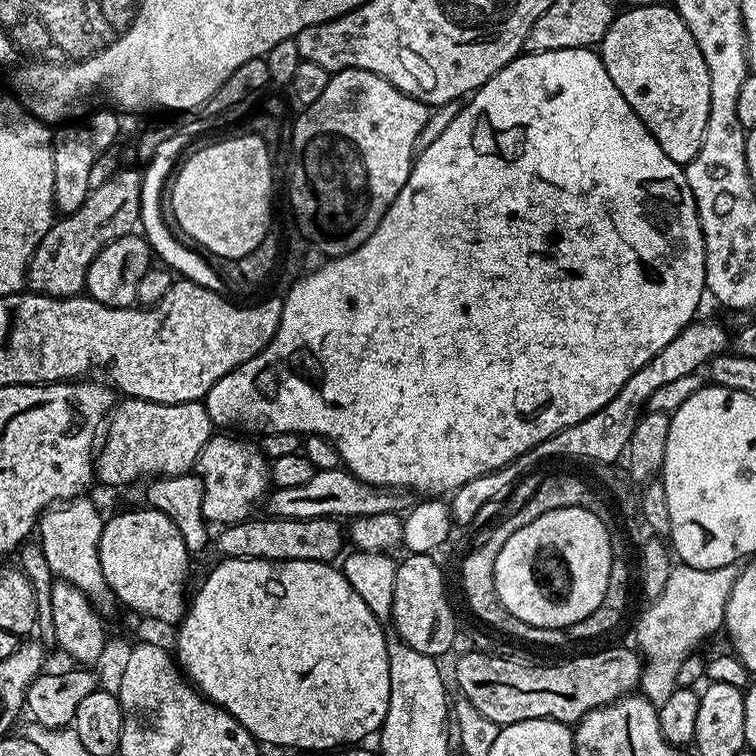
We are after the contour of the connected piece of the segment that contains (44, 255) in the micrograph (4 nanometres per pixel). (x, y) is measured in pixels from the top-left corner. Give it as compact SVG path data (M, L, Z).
M121 166L102 186L93 188L92 192L82 202L78 210L61 215L59 219L52 223L50 230L38 242L34 254L28 263L26 273L26 284L33 292L40 292L44 296L79 296L85 291L84 283L90 262L102 251L107 244L114 242L118 238L129 235L133 231L132 227L140 224L140 195L142 194L142 172L138 167L127 168Z

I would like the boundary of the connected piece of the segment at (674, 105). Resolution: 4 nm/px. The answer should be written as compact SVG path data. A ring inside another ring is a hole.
M640 4L613 19L606 30L598 55L618 86L622 98L662 146L666 158L686 165L702 146L706 122L710 118L710 70L698 42L675 7L664 4Z

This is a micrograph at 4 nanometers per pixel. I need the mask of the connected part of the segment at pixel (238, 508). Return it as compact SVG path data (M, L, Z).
M214 434L198 454L194 472L205 484L202 514L217 526L236 524L253 515L252 507L265 499L270 488L270 461L255 443L231 440L231 435Z

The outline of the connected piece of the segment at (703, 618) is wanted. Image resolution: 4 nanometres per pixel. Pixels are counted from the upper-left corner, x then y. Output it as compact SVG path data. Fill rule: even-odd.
M681 563L673 567L670 578L666 578L666 590L662 590L659 598L647 605L649 608L636 624L636 640L640 643L639 651L646 657L638 686L651 704L664 704L666 698L674 694L682 662L699 649L696 647L707 636L724 628L726 602L737 575L736 564L721 568L695 568Z

